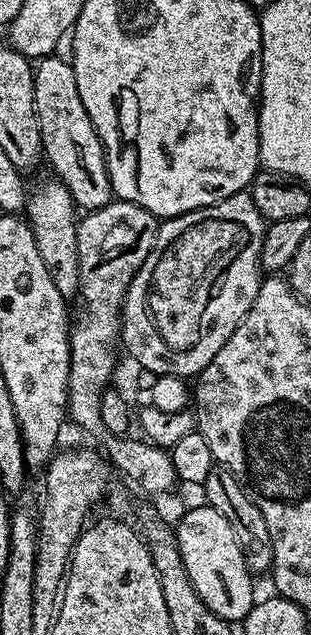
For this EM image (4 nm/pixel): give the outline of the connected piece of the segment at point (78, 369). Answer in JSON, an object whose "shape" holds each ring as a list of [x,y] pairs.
{"shape":[[[112,200],[107,206],[91,210],[77,223],[79,246],[79,284],[80,299],[86,305],[86,315],[73,323],[70,332],[70,401],[68,418],[80,429],[92,437],[103,437],[106,434],[101,419],[101,397],[111,385],[116,365],[114,349],[119,349],[122,333],[122,305],[126,299],[128,288],[136,276],[136,272],[144,264],[144,260],[152,252],[154,241],[158,235],[159,219],[152,212],[140,208],[134,202]]]}

